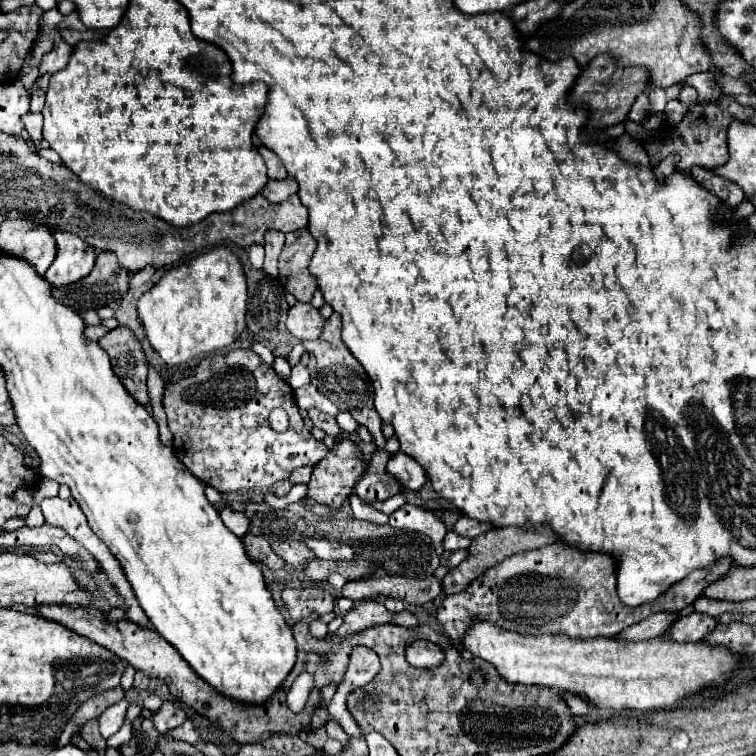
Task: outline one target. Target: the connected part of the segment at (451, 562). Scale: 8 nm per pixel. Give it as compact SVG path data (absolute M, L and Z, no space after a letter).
M454 550L454 552L448 552L446 556L440 556L440 564L442 564L442 566L448 566L448 568L454 568L454 566L458 566L466 556L468 556L466 550Z

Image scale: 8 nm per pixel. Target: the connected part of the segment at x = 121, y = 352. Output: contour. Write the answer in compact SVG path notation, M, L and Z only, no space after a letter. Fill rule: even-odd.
M118 326L116 330L110 330L104 338L100 338L98 344L108 352L116 374L120 376L126 390L134 396L134 400L140 402L142 406L148 404L150 402L146 392L148 362L142 344L134 338L132 330L126 326Z

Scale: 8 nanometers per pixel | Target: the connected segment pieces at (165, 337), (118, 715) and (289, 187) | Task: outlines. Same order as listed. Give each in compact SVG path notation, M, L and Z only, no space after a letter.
M220 246L176 268L170 268L160 278L158 284L154 284L148 292L142 294L142 298L138 300L138 314L140 314L140 320L146 330L146 338L152 344L152 348L162 356L162 360L168 366L178 366L190 360L192 356L208 354L234 342L246 324L246 300L248 300L246 276L244 276L242 264L230 248Z
M120 700L118 704L110 706L98 720L100 724L100 734L102 738L110 738L112 734L116 734L120 730L120 726L124 724L124 714L126 714L126 708L128 708L128 702L126 700Z
M286 178L282 182L276 182L276 180L270 180L264 190L262 190L262 196L266 196L266 200L278 204L278 202L284 202L286 198L290 198L292 194L298 192L298 182L294 178Z

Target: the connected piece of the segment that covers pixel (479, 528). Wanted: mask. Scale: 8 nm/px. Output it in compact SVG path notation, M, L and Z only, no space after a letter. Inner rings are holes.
M462 516L462 518L456 522L456 526L454 526L454 530L456 530L460 536L468 536L468 538L476 538L476 536L488 532L490 528L492 528L490 522L478 522L478 520L472 520L472 518L468 518L468 516Z

